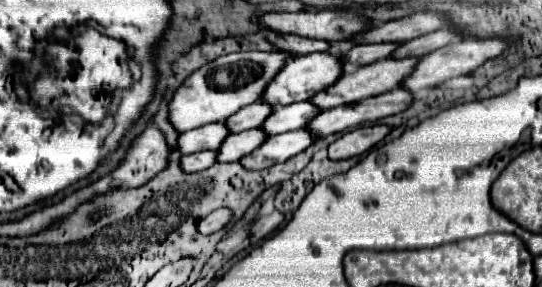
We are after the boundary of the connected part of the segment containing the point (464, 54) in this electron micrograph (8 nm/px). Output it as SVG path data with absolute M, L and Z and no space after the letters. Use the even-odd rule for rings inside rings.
M463 38L459 42L451 42L451 46L443 46L439 50L433 50L431 54L425 54L419 58L415 70L401 82L403 88L407 88L409 92L417 92L421 88L429 88L429 86L437 86L449 78L457 78L463 74L473 72L475 68L479 68L483 62L487 62L489 58L499 56L503 50L507 48L507 42L501 38L491 38L491 40L475 40L475 38Z

